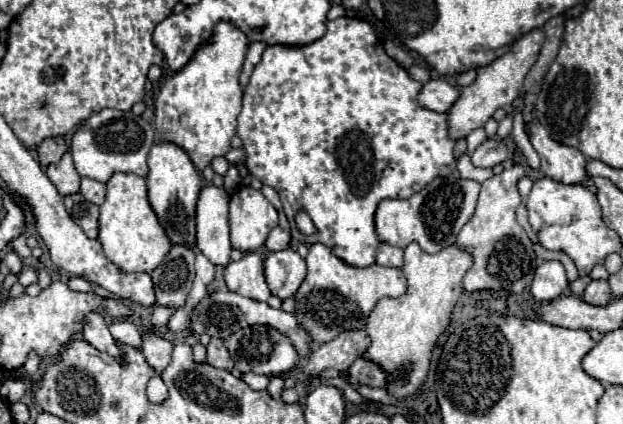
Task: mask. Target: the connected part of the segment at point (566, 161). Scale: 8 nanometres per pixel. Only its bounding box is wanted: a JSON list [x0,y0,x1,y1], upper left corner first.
[526,113,594,191]

